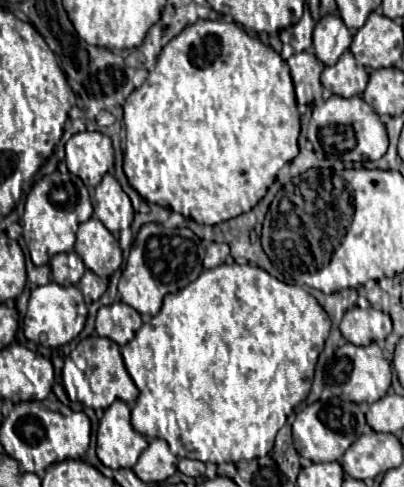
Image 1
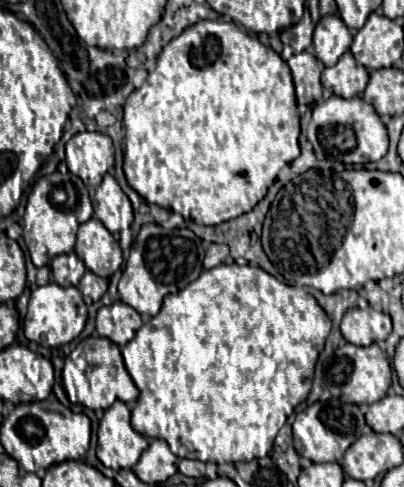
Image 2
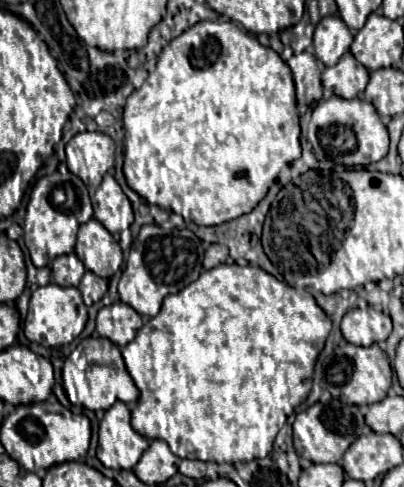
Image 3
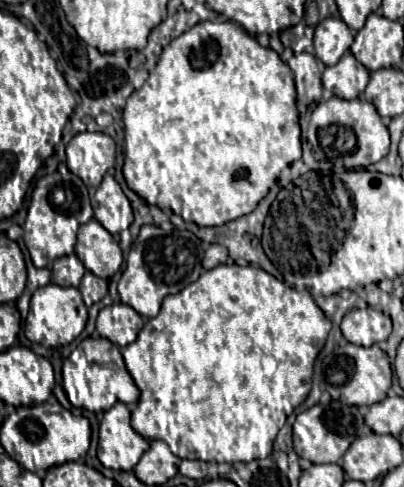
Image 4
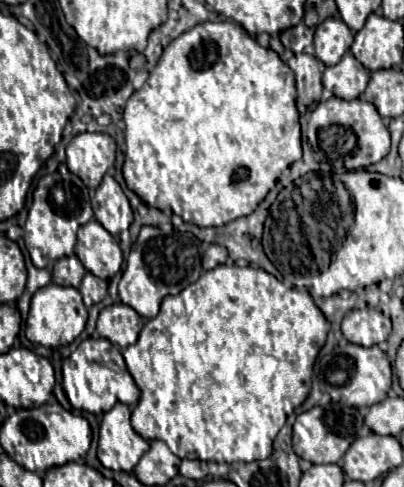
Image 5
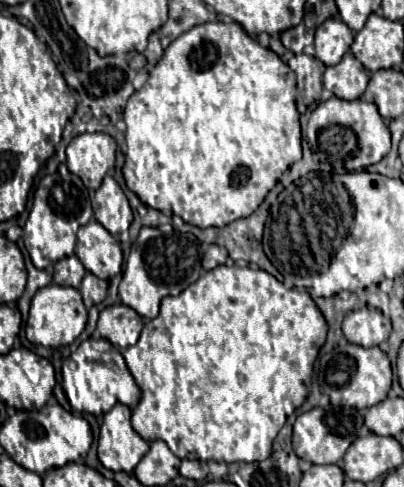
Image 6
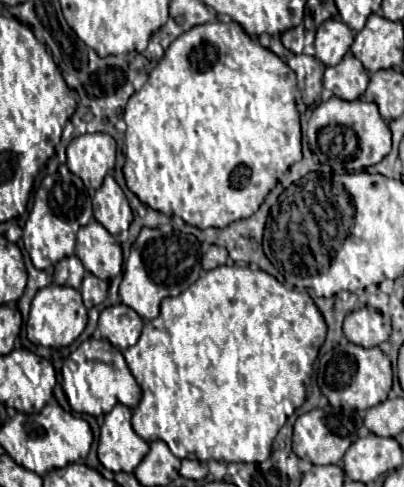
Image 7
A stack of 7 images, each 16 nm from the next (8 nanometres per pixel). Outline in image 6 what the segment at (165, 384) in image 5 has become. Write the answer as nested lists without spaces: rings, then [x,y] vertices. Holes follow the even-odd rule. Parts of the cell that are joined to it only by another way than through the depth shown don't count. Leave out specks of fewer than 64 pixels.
[[[224,264],[220,268],[208,270],[194,284],[190,284],[184,292],[180,292],[180,296],[168,296],[168,300],[164,300],[164,304],[160,306],[160,316],[156,316],[154,320],[148,320],[144,324],[140,340],[132,348],[122,350],[122,356],[124,356],[132,376],[136,378],[136,384],[142,390],[142,398],[140,398],[138,406],[132,410],[132,428],[146,442],[152,442],[152,440],[166,442],[168,448],[172,450],[172,454],[178,458],[216,460],[216,462],[226,462],[226,464],[230,464],[230,462],[262,462],[270,456],[272,442],[274,442],[278,430],[284,426],[287,418],[297,409],[290,400],[284,400],[288,394],[288,384],[300,382],[300,384],[310,386],[312,366],[314,366],[320,346],[326,340],[326,332],[328,332],[328,324],[308,292],[290,290],[282,282],[278,282],[272,274],[268,274],[260,268],[252,270],[252,268]]]

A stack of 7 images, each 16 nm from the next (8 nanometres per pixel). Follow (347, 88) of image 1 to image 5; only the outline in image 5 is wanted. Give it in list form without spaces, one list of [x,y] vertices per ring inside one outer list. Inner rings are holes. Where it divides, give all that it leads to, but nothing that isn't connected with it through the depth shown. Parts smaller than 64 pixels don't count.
[[[346,52],[336,66],[328,66],[324,70],[322,84],[342,100],[356,100],[364,94],[368,70],[352,56],[352,52]]]

